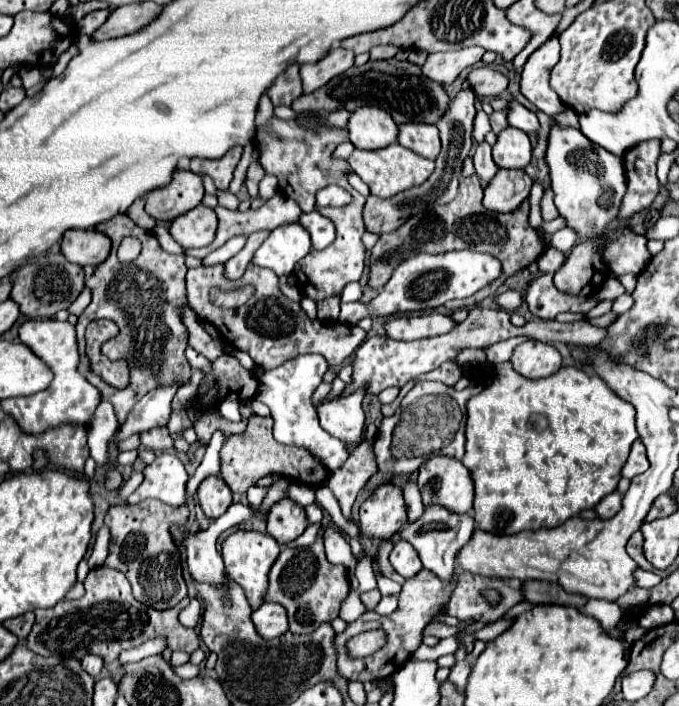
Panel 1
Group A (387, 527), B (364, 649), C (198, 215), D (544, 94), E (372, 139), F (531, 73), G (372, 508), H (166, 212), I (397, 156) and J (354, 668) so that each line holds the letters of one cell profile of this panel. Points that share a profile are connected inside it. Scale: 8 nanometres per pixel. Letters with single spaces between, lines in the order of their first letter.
A G
B
C
D F
E
H
I
J

